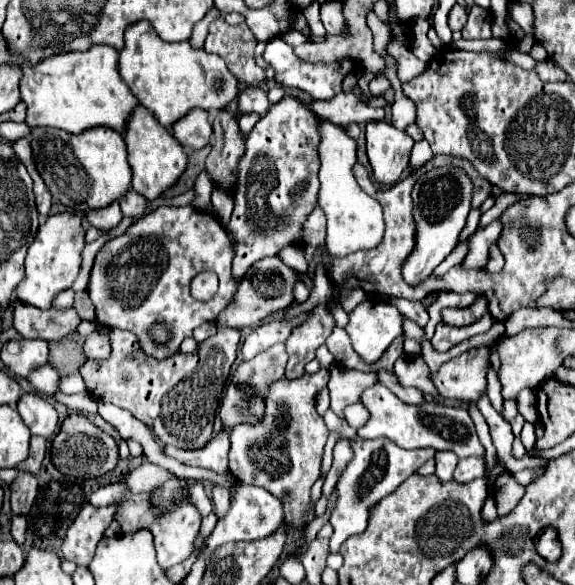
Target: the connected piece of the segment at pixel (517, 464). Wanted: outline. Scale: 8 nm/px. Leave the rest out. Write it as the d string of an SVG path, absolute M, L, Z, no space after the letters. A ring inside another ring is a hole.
M483 393L479 397L481 401L477 401L477 407L479 411L483 413L483 417L487 419L489 427L491 427L491 437L493 437L493 445L497 449L497 457L501 461L501 465L511 471L511 473L517 473L521 469L527 469L527 467L541 467L545 469L547 465L547 459L537 459L537 457L527 457L527 459L515 459L513 453L511 453L511 439L513 439L513 433L511 433L511 425L493 409L489 397Z

